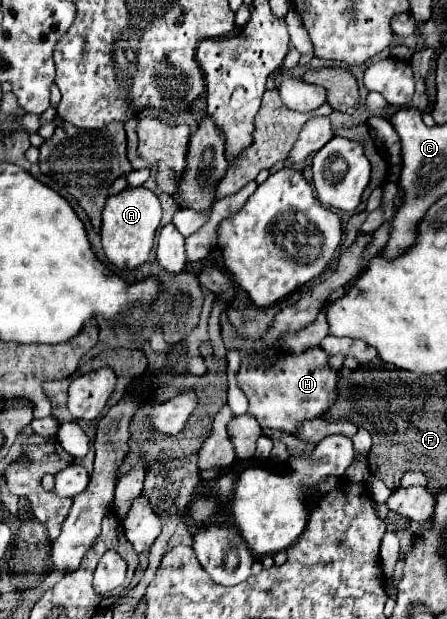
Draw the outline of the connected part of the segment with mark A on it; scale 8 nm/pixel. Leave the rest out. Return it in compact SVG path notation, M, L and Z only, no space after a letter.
M139 186L127 188L117 196L109 196L103 208L103 222L101 222L101 244L105 258L117 270L135 270L149 260L151 248L155 244L155 232L161 220L161 204L157 194Z

